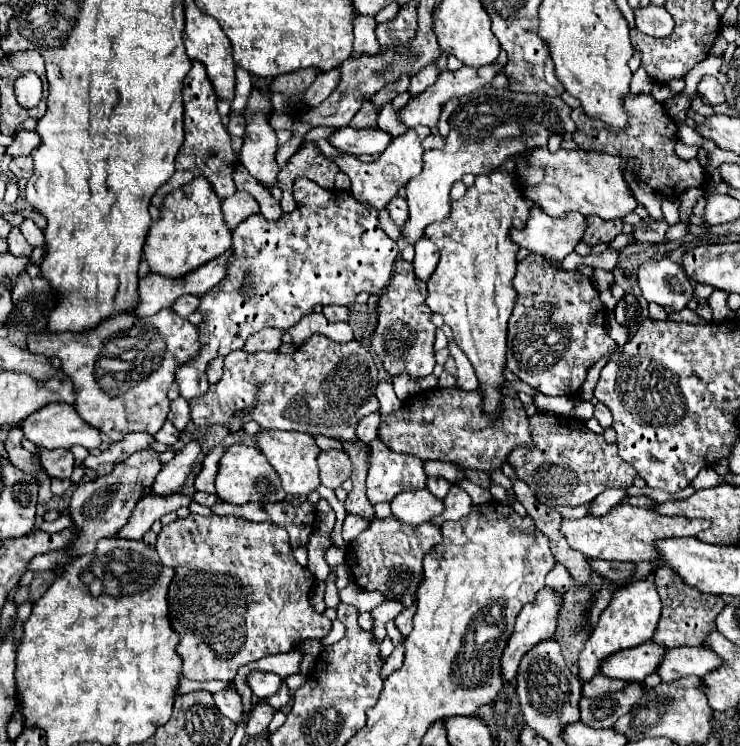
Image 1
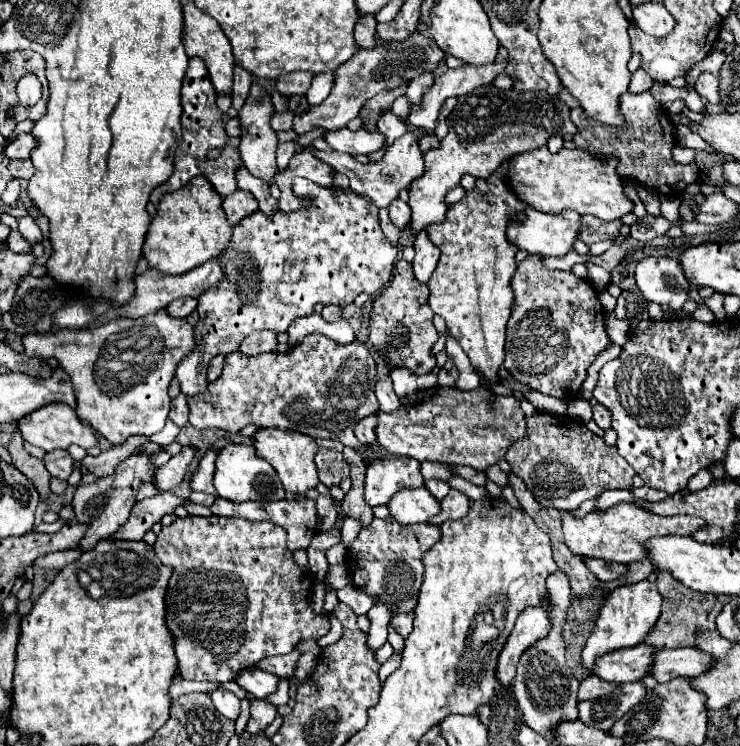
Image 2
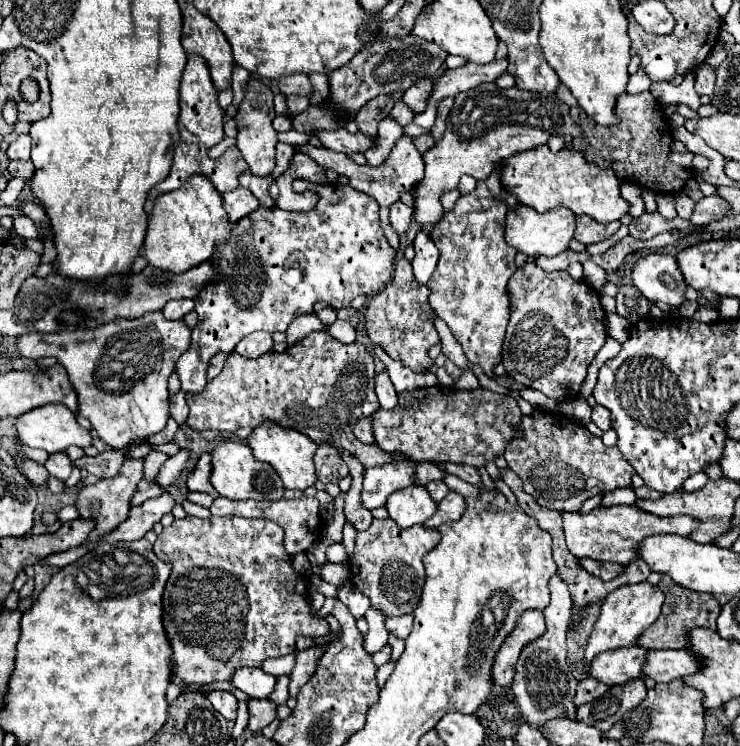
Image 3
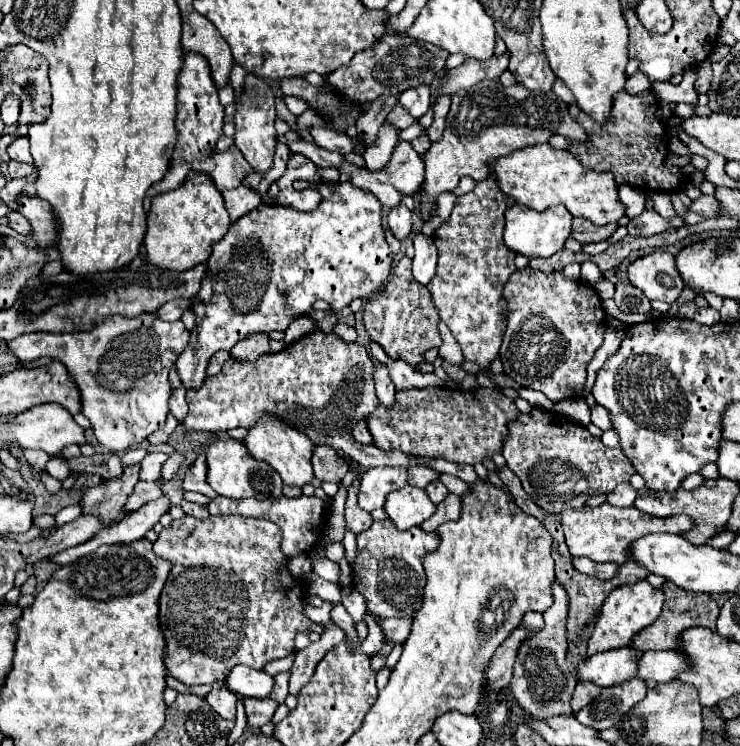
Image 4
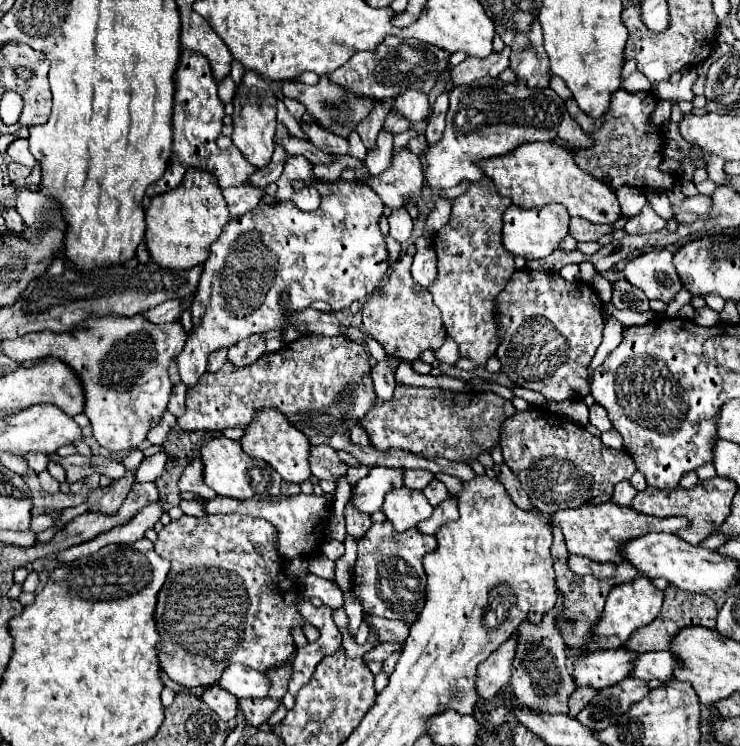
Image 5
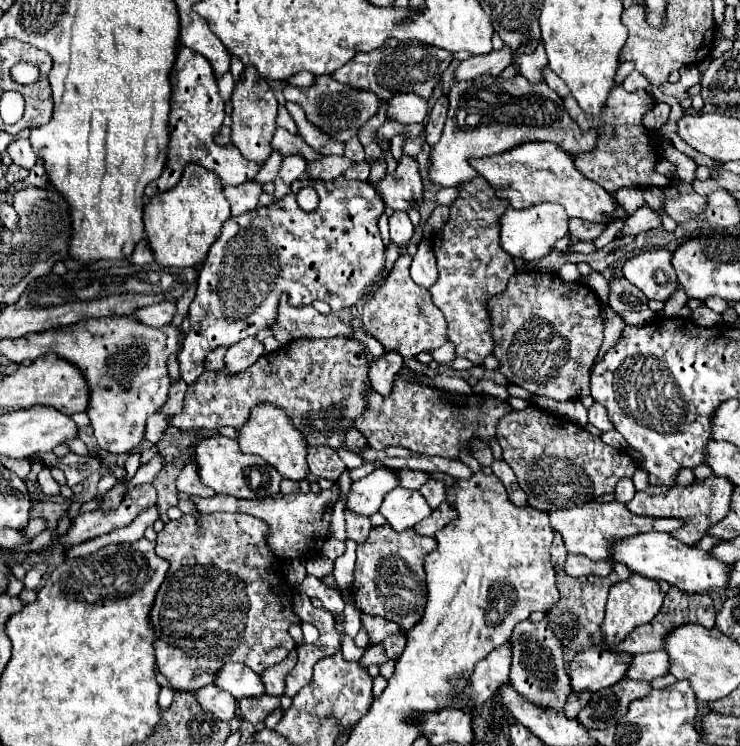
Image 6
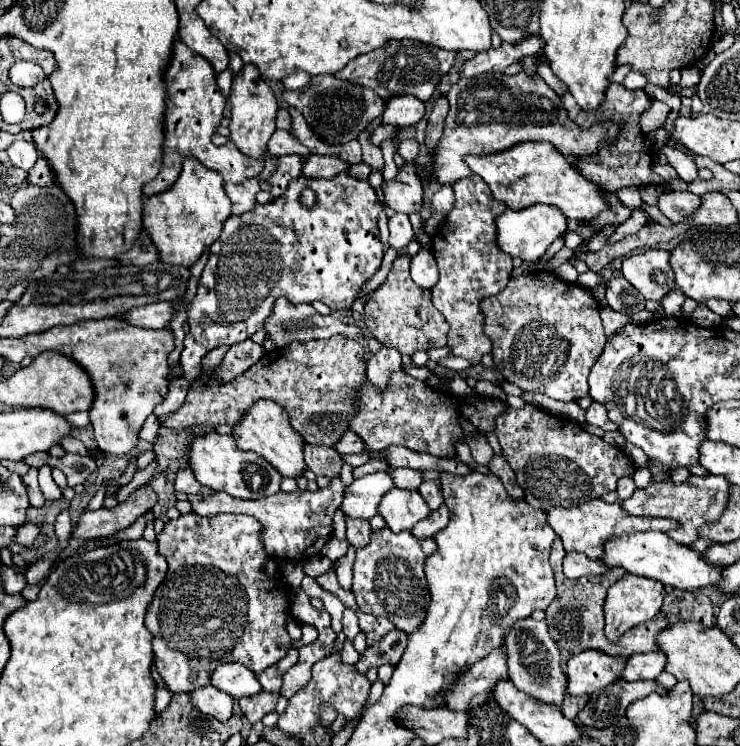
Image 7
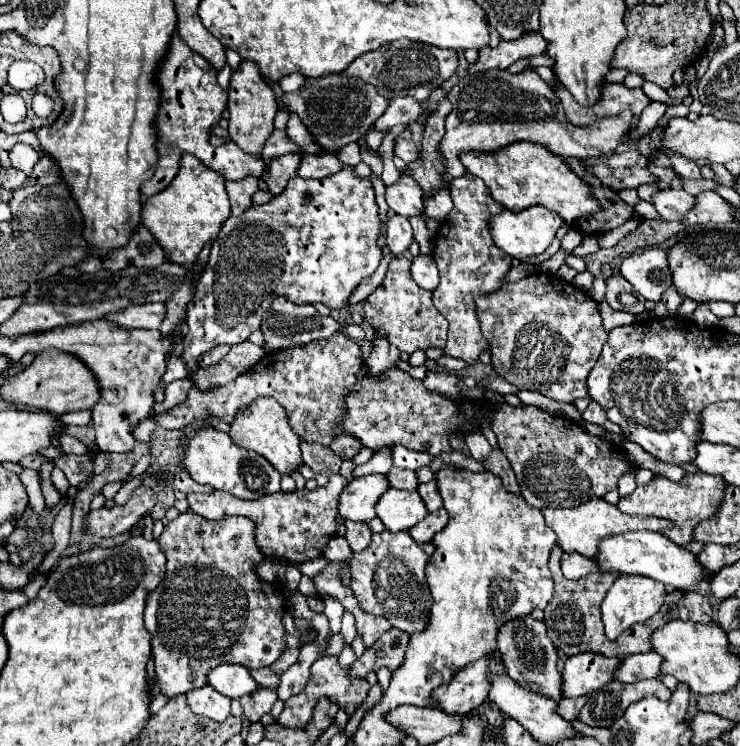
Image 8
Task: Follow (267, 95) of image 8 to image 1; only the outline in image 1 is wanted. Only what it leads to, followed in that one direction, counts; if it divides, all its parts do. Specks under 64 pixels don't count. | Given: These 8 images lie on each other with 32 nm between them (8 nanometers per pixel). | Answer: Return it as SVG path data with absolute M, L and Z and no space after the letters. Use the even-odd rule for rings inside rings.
M252 86L252 94L242 114L246 118L246 134L240 150L240 162L256 180L272 188L276 186L276 174L280 170L274 158L278 150L278 140L268 124L272 102L260 92L260 88Z

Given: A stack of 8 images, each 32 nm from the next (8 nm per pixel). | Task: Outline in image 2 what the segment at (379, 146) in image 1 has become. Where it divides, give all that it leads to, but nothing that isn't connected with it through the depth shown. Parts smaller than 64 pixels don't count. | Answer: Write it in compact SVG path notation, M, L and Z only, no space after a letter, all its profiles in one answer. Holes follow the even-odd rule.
M348 128L324 132L322 140L332 150L346 152L346 154L370 154L370 152L376 152L384 146L384 136L380 132L372 132L372 134L366 130L352 132Z

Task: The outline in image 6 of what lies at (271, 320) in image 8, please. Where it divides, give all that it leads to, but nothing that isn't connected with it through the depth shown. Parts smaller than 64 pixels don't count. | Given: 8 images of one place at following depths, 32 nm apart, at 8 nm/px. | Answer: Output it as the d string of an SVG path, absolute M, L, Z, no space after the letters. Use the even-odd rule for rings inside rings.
M286 298L278 302L276 322L270 326L270 330L280 346L300 338L332 338L338 334L354 338L354 328L340 322L334 314L324 316L312 306L288 306Z

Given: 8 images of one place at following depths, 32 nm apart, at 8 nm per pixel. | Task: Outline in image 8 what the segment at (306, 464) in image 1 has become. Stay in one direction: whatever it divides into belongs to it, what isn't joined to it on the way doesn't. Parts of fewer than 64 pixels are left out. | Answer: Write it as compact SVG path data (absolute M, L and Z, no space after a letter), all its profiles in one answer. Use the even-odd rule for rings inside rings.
M256 398L256 402L252 402L252 406L246 406L244 410L240 410L240 414L236 414L236 420L232 420L232 424L230 424L228 436L238 446L254 450L256 454L264 456L282 474L290 474L302 462L300 436L290 428L284 408L272 398Z

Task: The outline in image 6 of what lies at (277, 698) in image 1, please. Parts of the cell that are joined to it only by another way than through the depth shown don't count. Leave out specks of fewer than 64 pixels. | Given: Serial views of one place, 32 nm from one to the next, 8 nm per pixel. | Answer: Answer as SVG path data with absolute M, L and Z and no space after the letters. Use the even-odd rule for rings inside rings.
M292 650L292 654L288 658L284 658L282 664L276 664L276 666L268 668L264 674L260 674L260 678L264 680L264 688L266 688L268 694L272 694L272 696L282 696L284 694L282 692L284 690L284 678L294 668L296 658L298 658L298 654L296 654L296 650Z

